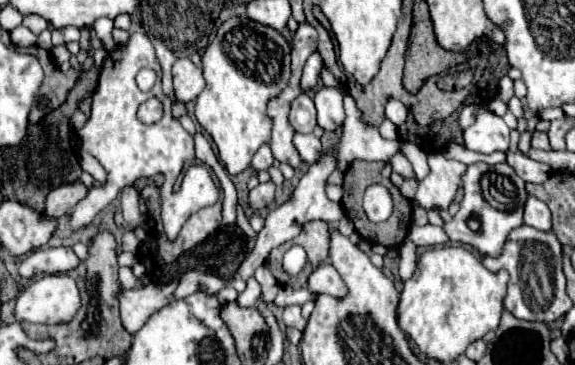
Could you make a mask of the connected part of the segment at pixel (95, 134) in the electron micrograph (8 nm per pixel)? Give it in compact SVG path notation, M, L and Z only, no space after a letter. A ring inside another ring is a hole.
M131 34L131 40L125 46L117 46L107 54L99 76L99 86L93 94L91 118L79 130L81 148L101 162L107 172L107 184L89 188L87 196L71 210L71 230L81 230L91 224L91 220L109 204L107 194L119 194L119 190L131 186L139 178L163 174L165 182L161 186L161 196L171 196L173 184L181 174L183 164L195 158L193 136L171 116L171 106L173 102L161 92L161 64L155 56L151 40L145 34ZM141 68L155 68L157 72L157 84L151 88L151 92L141 92L135 82L135 76ZM149 98L159 98L163 104L163 118L155 124L143 124L135 116L139 104Z

